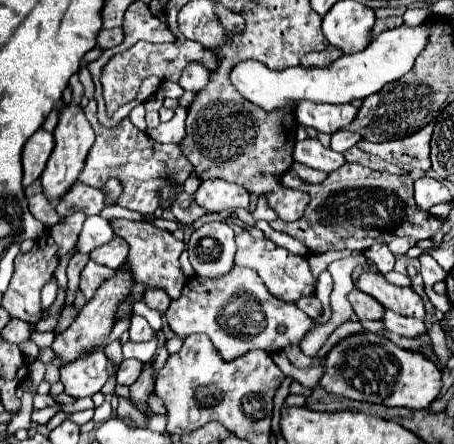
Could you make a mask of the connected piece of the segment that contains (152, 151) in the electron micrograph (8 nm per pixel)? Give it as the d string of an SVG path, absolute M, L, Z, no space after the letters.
M89 100L89 104L83 110L85 110L85 116L95 130L97 140L87 156L85 168L79 176L79 182L103 190L107 180L115 178L123 186L121 196L115 200L117 206L135 210L139 214L153 214L157 210L157 204L159 204L159 194L157 194L159 186L163 186L165 180L173 180L177 184L185 182L189 172L191 172L191 164L183 158L177 144L155 142L145 132L135 128L131 124L131 120L123 120L123 124L119 128L113 128L113 130L103 128L97 120L97 102L95 100Z

